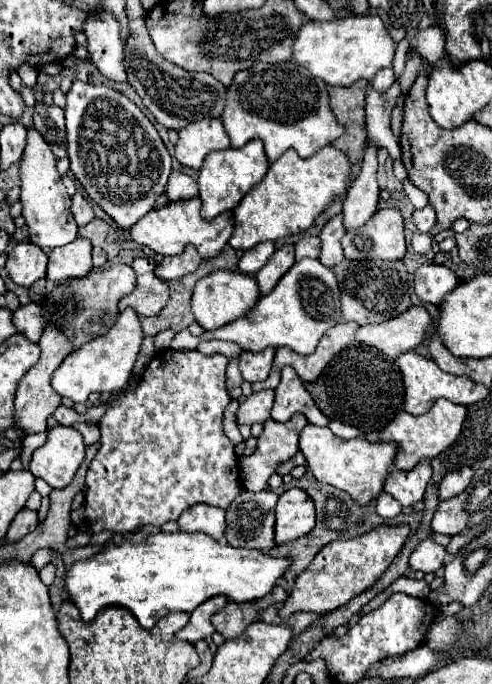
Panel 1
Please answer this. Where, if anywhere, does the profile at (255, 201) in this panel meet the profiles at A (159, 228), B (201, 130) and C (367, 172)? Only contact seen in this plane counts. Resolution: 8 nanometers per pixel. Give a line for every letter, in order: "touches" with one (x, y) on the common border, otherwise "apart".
A: touches (233, 231)
B: apart
C: touches (350, 184)

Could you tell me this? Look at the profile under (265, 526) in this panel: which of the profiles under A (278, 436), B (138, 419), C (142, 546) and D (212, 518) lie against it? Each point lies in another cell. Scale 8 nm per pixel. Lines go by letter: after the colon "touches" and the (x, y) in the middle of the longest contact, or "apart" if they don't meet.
A: touches (255, 492)
B: touches (233, 500)
C: touches (245, 547)
D: touches (225, 526)

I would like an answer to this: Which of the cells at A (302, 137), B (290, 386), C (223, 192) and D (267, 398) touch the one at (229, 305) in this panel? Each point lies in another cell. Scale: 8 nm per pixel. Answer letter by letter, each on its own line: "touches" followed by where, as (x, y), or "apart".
A: apart
B: apart
C: apart
D: apart

